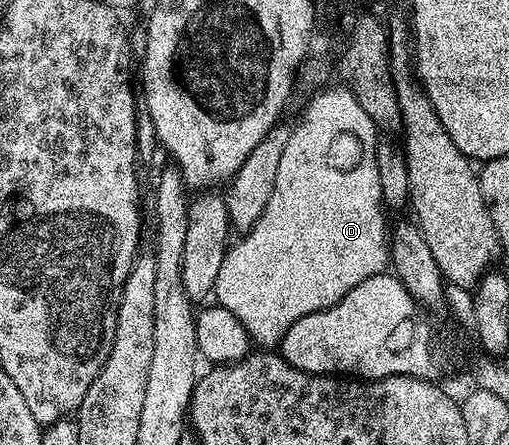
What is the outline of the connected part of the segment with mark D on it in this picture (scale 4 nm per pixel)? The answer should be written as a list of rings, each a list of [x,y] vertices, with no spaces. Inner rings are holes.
[[[323,88],[311,96],[315,97],[311,99],[310,106],[307,107],[306,114],[302,117],[302,122],[296,127],[293,126],[288,144],[284,147],[284,155],[280,155],[280,168],[276,170],[276,187],[272,191],[272,199],[268,199],[268,207],[264,207],[264,215],[260,215],[260,219],[255,225],[241,239],[238,239],[242,241],[236,242],[237,240],[235,240],[227,248],[224,263],[220,263],[220,275],[216,279],[213,296],[216,298],[217,304],[232,311],[232,315],[236,315],[238,322],[246,328],[246,334],[250,336],[251,342],[258,347],[277,346],[281,342],[282,336],[288,331],[288,327],[292,327],[292,323],[296,323],[296,319],[304,319],[304,315],[338,304],[340,299],[344,299],[344,295],[348,295],[348,291],[352,291],[352,287],[356,287],[356,283],[377,273],[387,272],[390,265],[388,224],[386,225],[385,219],[382,218],[384,206],[380,179],[376,171],[376,147],[380,140],[380,130],[372,123],[372,119],[364,111],[364,107],[360,107],[360,103],[356,103],[350,89],[330,88]]]

